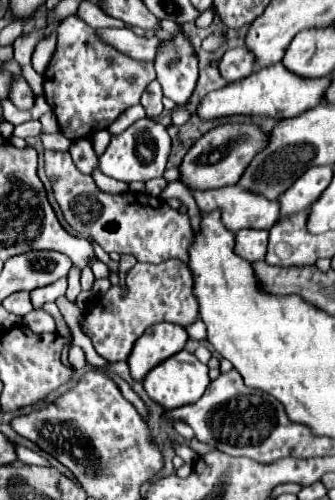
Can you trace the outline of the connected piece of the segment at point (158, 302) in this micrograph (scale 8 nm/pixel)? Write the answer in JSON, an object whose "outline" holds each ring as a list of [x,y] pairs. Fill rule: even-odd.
{"outline":[[[171,258],[157,266],[137,262],[129,270],[125,286],[125,294],[121,286],[111,286],[105,294],[95,296],[91,308],[85,312],[85,320],[81,326],[83,332],[91,338],[97,354],[109,362],[127,362],[137,338],[153,324],[175,322],[181,326],[189,326],[199,318],[199,304],[193,296],[193,278],[189,266],[177,258]]]}

